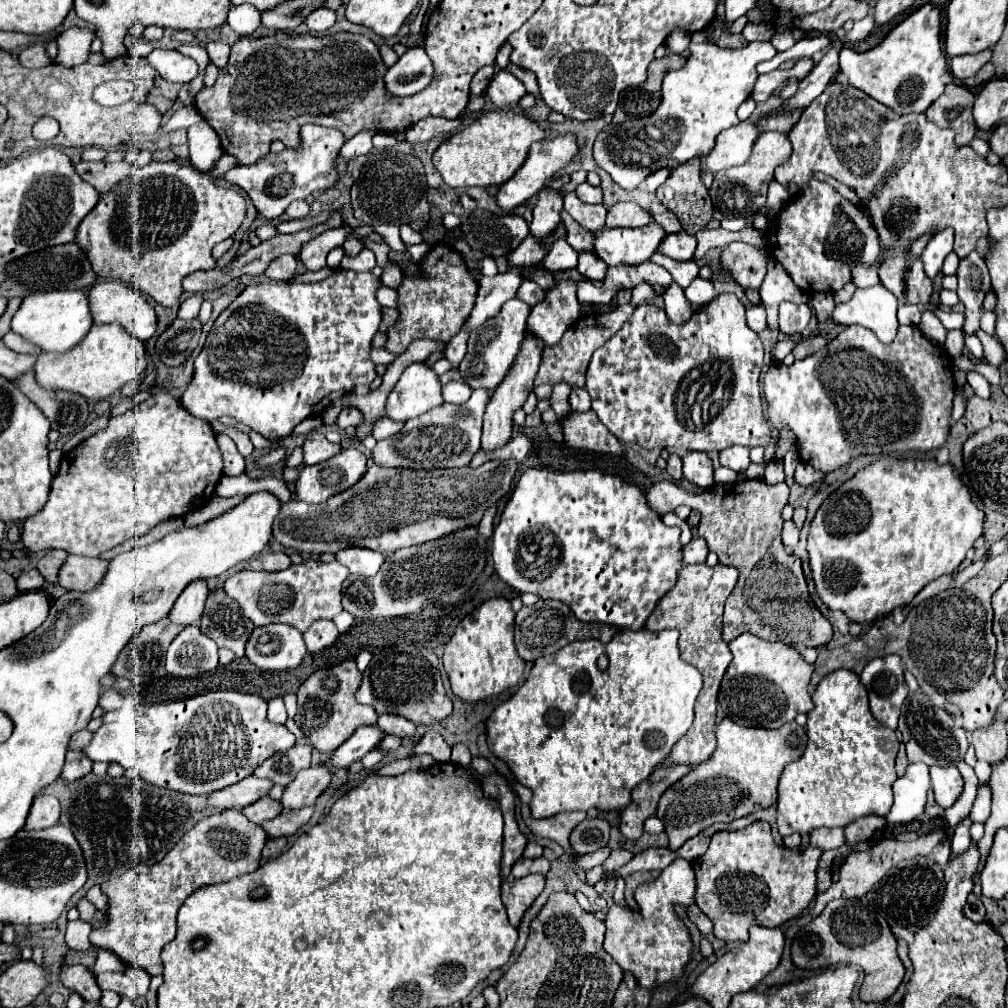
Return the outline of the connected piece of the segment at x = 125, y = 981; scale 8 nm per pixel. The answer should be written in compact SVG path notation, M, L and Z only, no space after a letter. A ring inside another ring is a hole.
M98 973L96 975L96 981L98 981L100 989L112 989L112 991L124 993L124 995L128 995L136 1003L136 1007L142 1007L144 1005L144 999L138 999L136 1001L134 987L130 987L132 981L128 979L126 973Z

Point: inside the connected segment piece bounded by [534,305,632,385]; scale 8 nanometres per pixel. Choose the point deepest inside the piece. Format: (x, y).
(568, 360)

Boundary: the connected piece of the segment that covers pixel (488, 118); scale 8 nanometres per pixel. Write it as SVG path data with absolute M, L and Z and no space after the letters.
M490 111L474 119L466 129L442 141L432 161L442 179L450 187L488 187L506 183L524 163L534 141L542 141L546 133L528 117L512 111Z

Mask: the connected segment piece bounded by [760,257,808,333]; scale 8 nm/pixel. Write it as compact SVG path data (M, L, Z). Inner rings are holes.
M768 261L768 273L766 273L766 283L760 287L760 297L766 303L767 323L771 332L779 332L778 307L782 301L790 303L806 303L808 295L794 285L794 281L784 273L784 267L776 261Z

